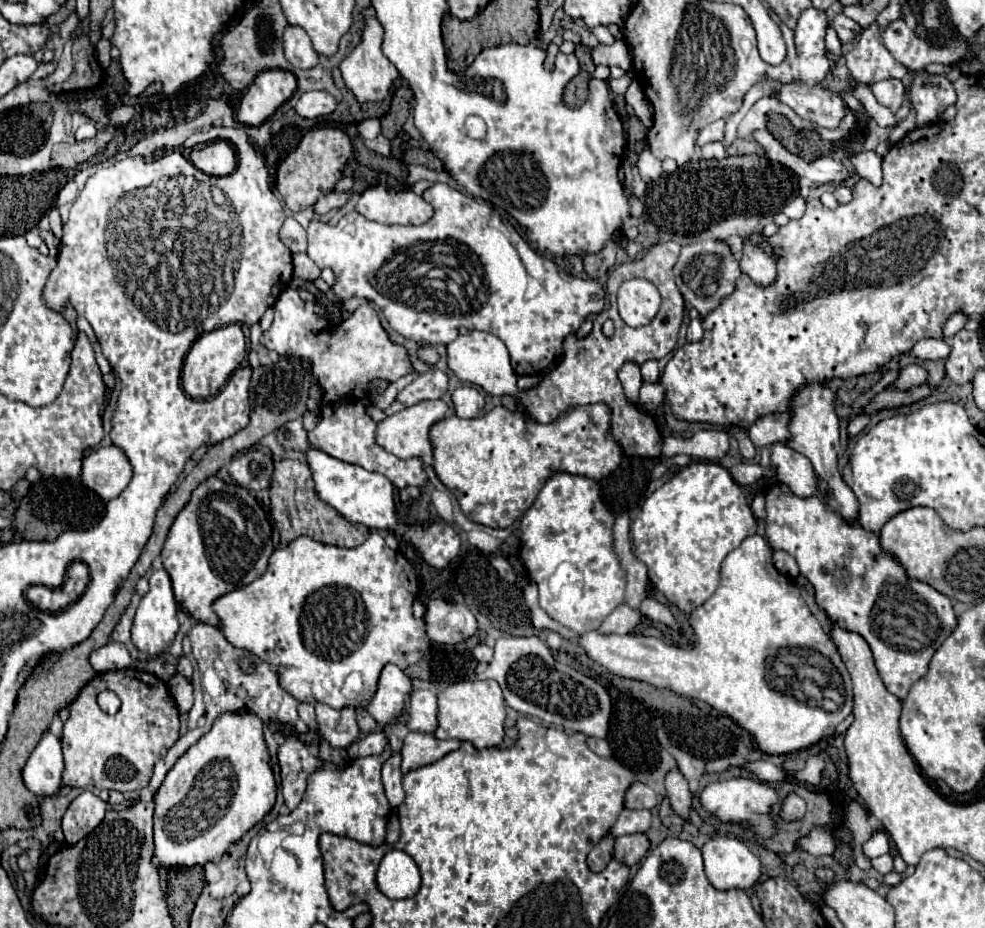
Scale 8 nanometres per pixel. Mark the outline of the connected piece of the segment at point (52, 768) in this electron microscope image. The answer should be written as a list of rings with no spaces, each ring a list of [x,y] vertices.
[[[46,731],[24,767],[24,783],[34,795],[52,797],[62,787],[62,769],[60,739]]]

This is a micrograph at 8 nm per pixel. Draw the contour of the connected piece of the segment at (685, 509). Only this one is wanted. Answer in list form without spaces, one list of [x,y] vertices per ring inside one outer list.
[[[692,461],[674,475],[674,483],[668,479],[644,501],[630,531],[634,537],[634,555],[648,567],[650,581],[670,603],[680,607],[684,613],[690,613],[692,607],[698,607],[712,597],[720,583],[720,565],[724,557],[746,537],[756,533],[756,519],[746,495],[724,467],[708,461]]]

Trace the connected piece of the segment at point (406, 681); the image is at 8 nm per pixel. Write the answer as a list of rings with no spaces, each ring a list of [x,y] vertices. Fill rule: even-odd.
[[[390,663],[382,671],[378,681],[378,691],[372,697],[366,711],[380,725],[392,725],[402,715],[410,691],[412,691],[412,679],[404,675],[402,669]]]

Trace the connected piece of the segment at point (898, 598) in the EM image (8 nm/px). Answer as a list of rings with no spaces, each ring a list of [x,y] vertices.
[[[780,483],[766,493],[766,539],[772,549],[782,549],[798,561],[800,573],[814,587],[818,607],[824,609],[826,615],[840,627],[860,633],[868,641],[878,673],[888,691],[898,699],[904,699],[912,683],[926,675],[932,655],[956,627],[952,601],[928,583],[910,579],[902,565],[882,551],[874,533],[862,529],[860,525],[848,525],[836,511],[824,507],[820,497],[798,497],[790,491],[790,487]]]

